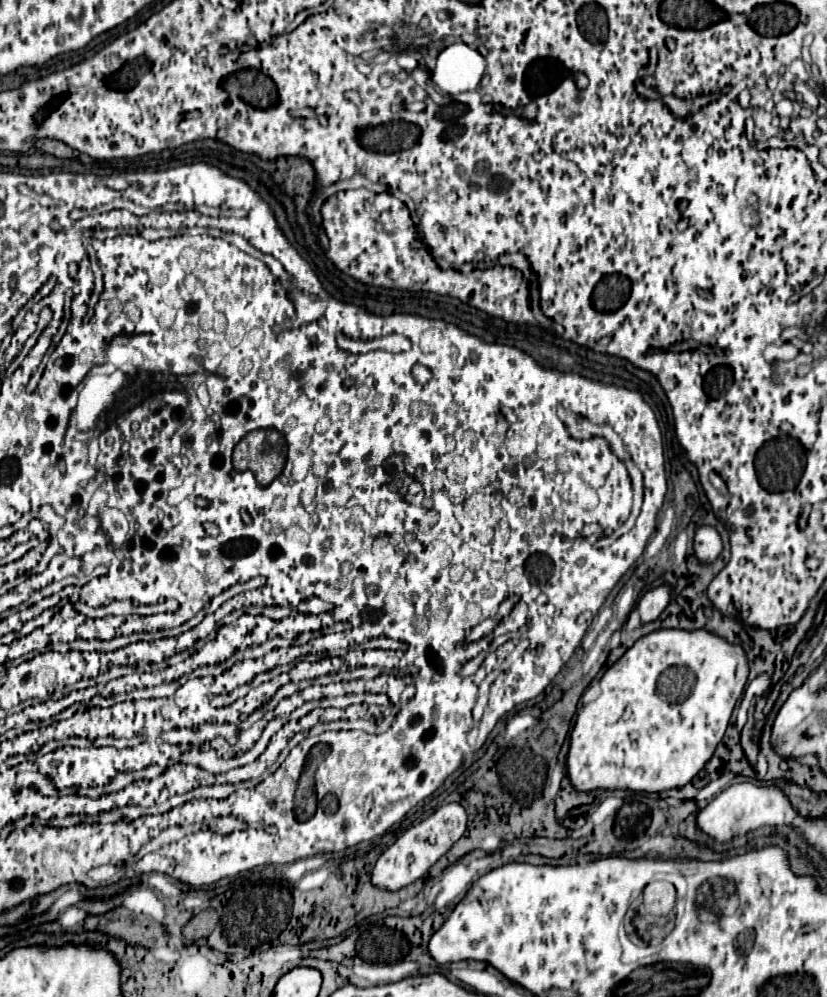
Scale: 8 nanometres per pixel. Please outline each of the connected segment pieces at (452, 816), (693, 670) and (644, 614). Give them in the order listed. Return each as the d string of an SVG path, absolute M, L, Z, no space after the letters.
M453 802L453 804L441 806L427 820L423 820L421 824L411 826L407 832L403 832L403 836L397 838L397 842L379 856L379 860L371 872L371 884L375 888L395 892L395 890L401 890L401 888L413 884L415 880L423 878L425 872L463 836L465 826L467 826L467 814L461 804Z
M657 630L651 632L643 638L639 638L601 678L601 694L595 702L589 702L581 708L577 714L575 726L571 730L571 740L569 740L569 752L567 752L567 776L577 792L591 792L591 790L631 790L631 792L665 792L671 788L681 788L687 782L697 776L699 770L707 764L707 760L713 756L717 744L721 742L731 712L737 704L737 700L743 694L743 688L747 684L749 676L749 662L741 646L733 646L727 640L705 632L705 630L695 630L695 632L685 632L685 630Z
M659 586L659 588L647 592L647 594L641 598L639 606L637 606L637 610L639 610L639 614L641 614L641 622L647 624L647 622L657 620L659 614L663 612L663 608L669 604L669 600L671 600L671 596L669 596L669 586Z

